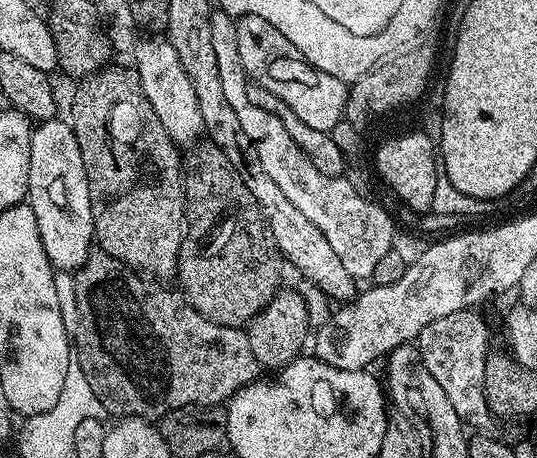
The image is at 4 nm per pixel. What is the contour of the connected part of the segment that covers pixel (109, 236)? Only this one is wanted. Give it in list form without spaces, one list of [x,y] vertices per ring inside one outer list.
[[[108,66],[100,68],[92,76],[80,79],[78,84],[79,89],[75,92],[75,101],[71,104],[69,123],[75,132],[77,146],[81,150],[81,162],[85,166],[85,174],[89,182],[89,202],[93,210],[93,226],[95,227],[94,243],[97,245],[98,251],[117,258],[128,268],[140,274],[146,274],[151,278],[159,278],[155,276],[174,277],[179,267],[181,242],[187,231],[187,201],[183,198],[185,168],[182,163],[179,165],[180,149],[169,138],[169,134],[165,134],[165,126],[161,126],[161,118],[157,118],[157,114],[153,114],[153,106],[149,106],[149,98],[145,98],[145,90],[141,90],[141,78],[134,67],[114,68],[114,66]]]

